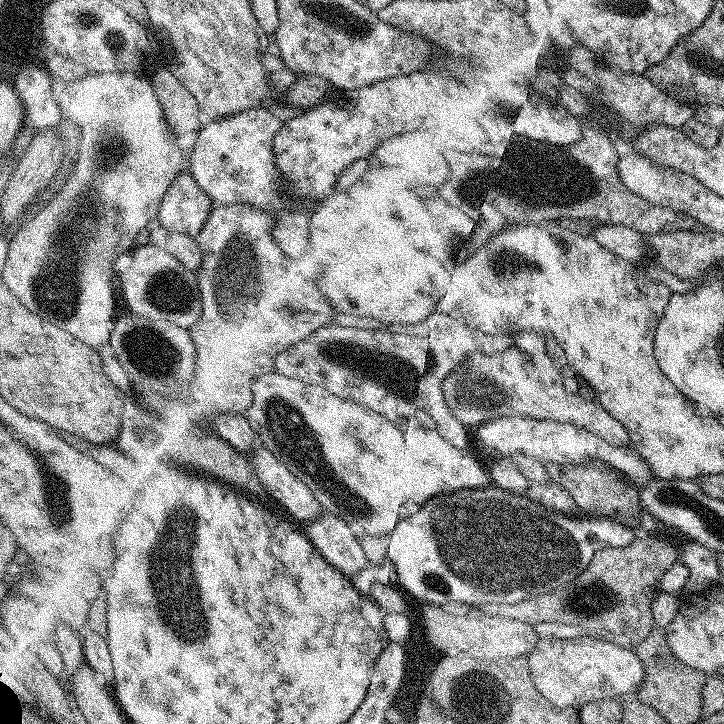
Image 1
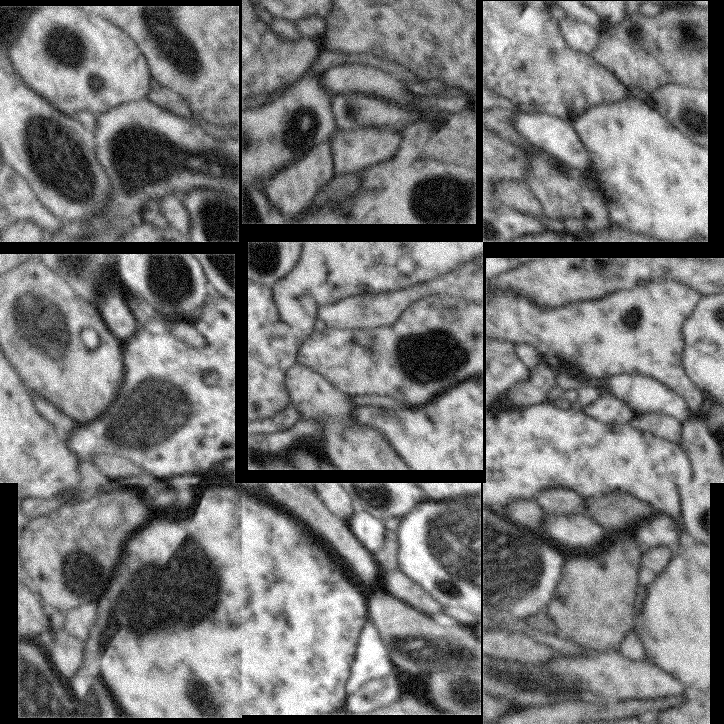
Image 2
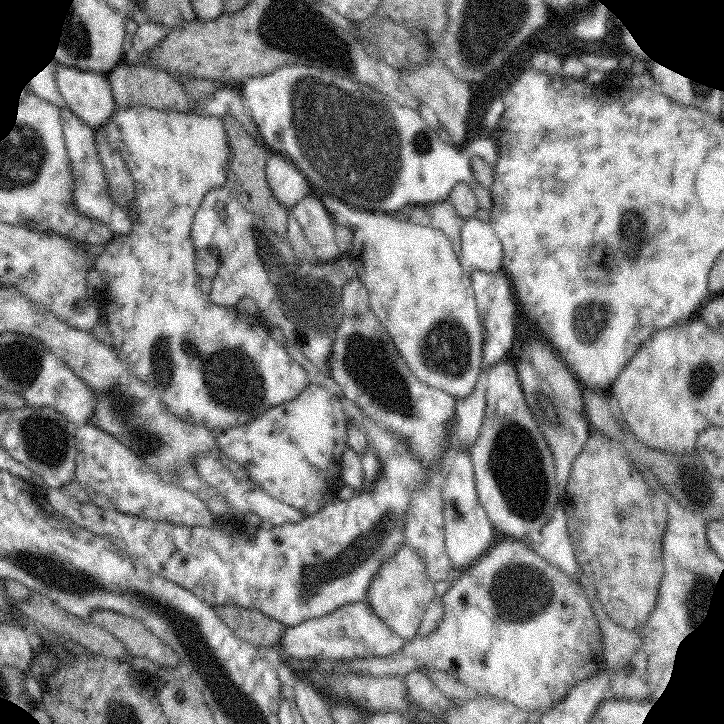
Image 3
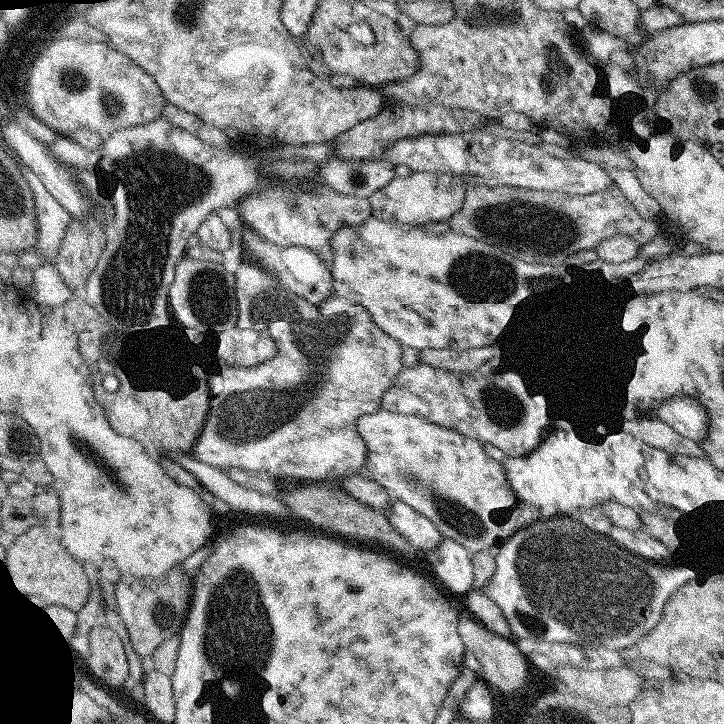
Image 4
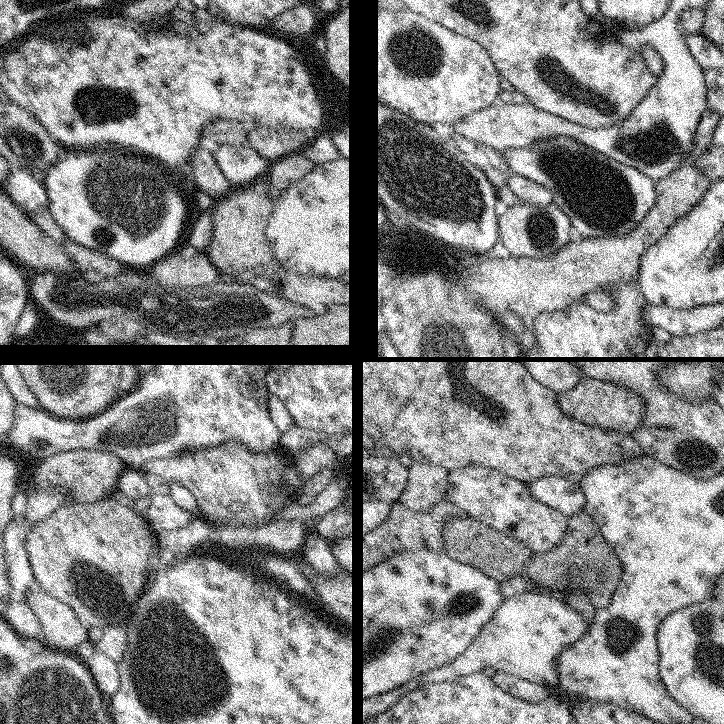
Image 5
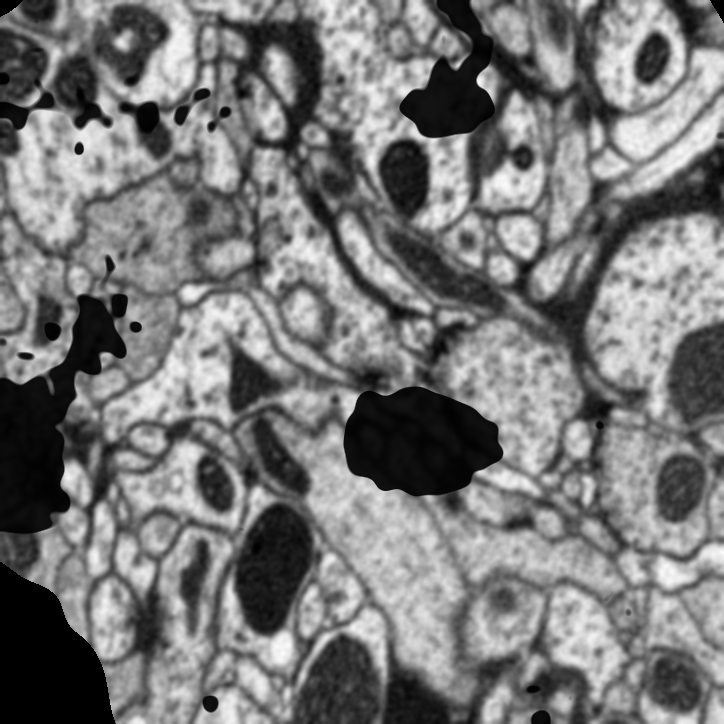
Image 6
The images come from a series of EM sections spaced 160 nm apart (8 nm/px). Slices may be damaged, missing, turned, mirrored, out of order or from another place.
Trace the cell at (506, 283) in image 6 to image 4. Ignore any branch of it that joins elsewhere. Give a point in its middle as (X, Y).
(421, 533)

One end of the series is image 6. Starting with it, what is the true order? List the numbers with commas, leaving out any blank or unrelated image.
6, 5, 2, 4, 1, 3

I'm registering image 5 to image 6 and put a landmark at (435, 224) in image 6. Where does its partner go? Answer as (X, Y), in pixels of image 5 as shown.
(60, 117)

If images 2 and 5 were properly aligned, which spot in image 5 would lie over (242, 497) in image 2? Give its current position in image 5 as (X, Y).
(238, 557)

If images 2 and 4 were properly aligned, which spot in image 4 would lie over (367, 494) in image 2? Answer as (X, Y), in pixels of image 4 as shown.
(467, 533)

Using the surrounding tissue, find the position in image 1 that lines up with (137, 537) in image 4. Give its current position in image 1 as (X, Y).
(60, 510)

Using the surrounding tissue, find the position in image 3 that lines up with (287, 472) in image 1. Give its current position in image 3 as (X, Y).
(480, 296)

